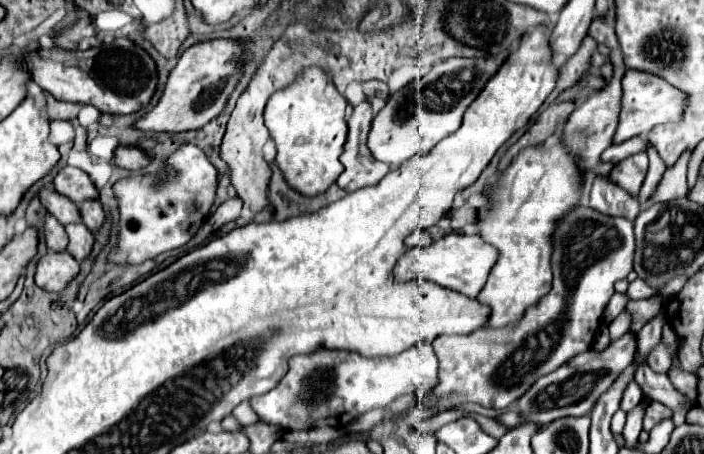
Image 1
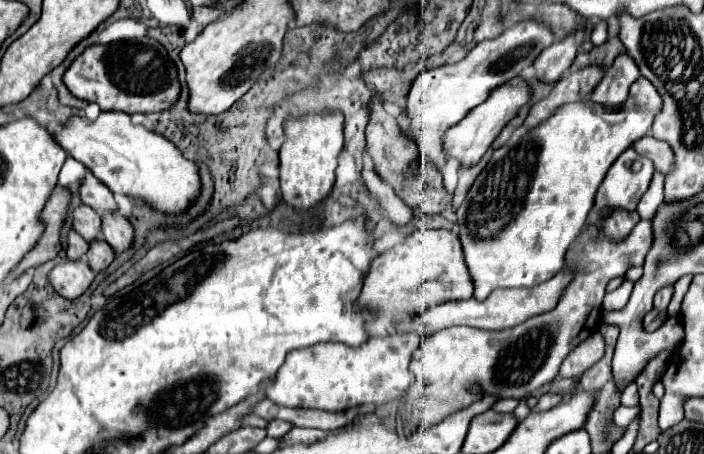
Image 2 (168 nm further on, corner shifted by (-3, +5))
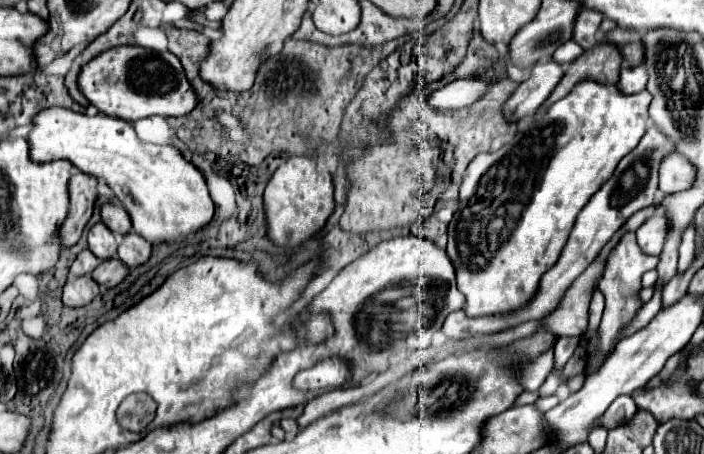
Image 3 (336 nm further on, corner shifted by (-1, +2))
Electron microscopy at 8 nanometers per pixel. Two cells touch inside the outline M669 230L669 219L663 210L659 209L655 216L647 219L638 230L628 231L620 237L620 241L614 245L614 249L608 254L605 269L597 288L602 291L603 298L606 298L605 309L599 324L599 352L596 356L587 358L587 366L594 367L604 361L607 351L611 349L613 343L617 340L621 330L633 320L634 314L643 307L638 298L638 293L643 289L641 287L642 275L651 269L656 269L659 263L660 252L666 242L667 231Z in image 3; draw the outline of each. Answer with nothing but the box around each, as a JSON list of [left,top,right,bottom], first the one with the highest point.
[[635,209,669,256],[587,231,659,367]]

